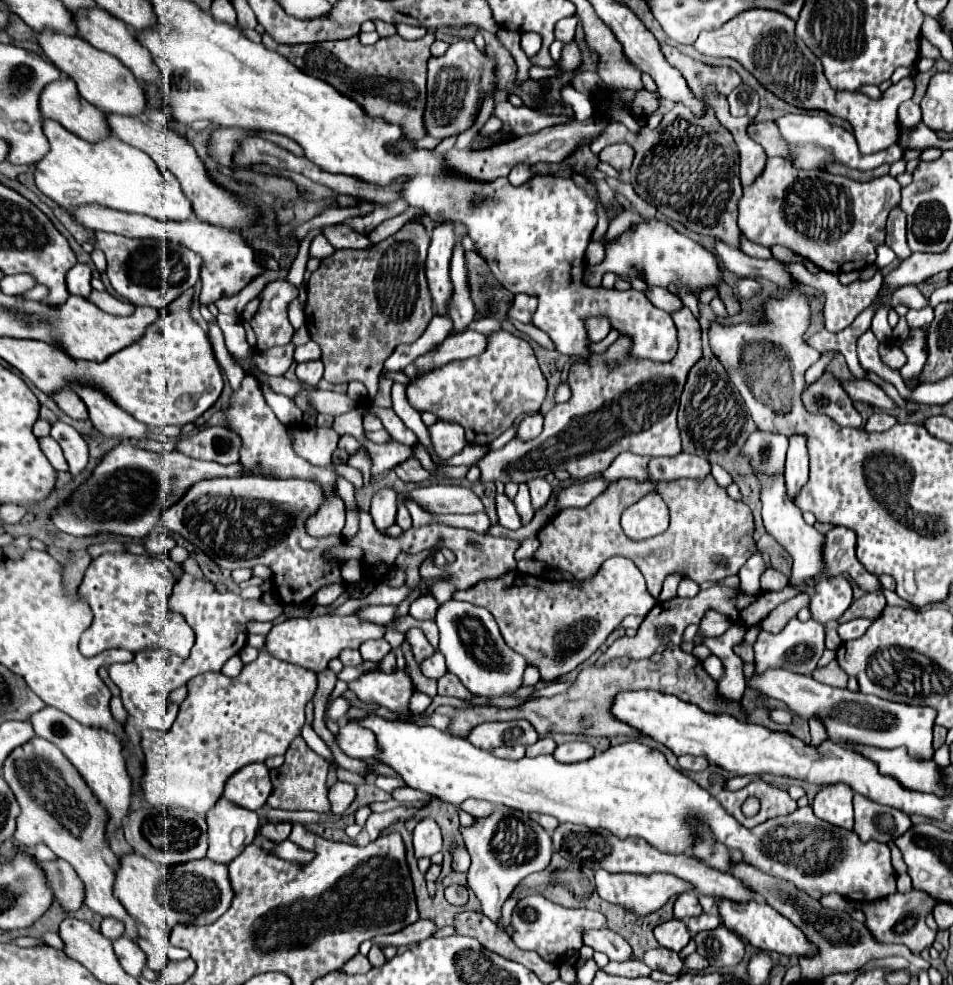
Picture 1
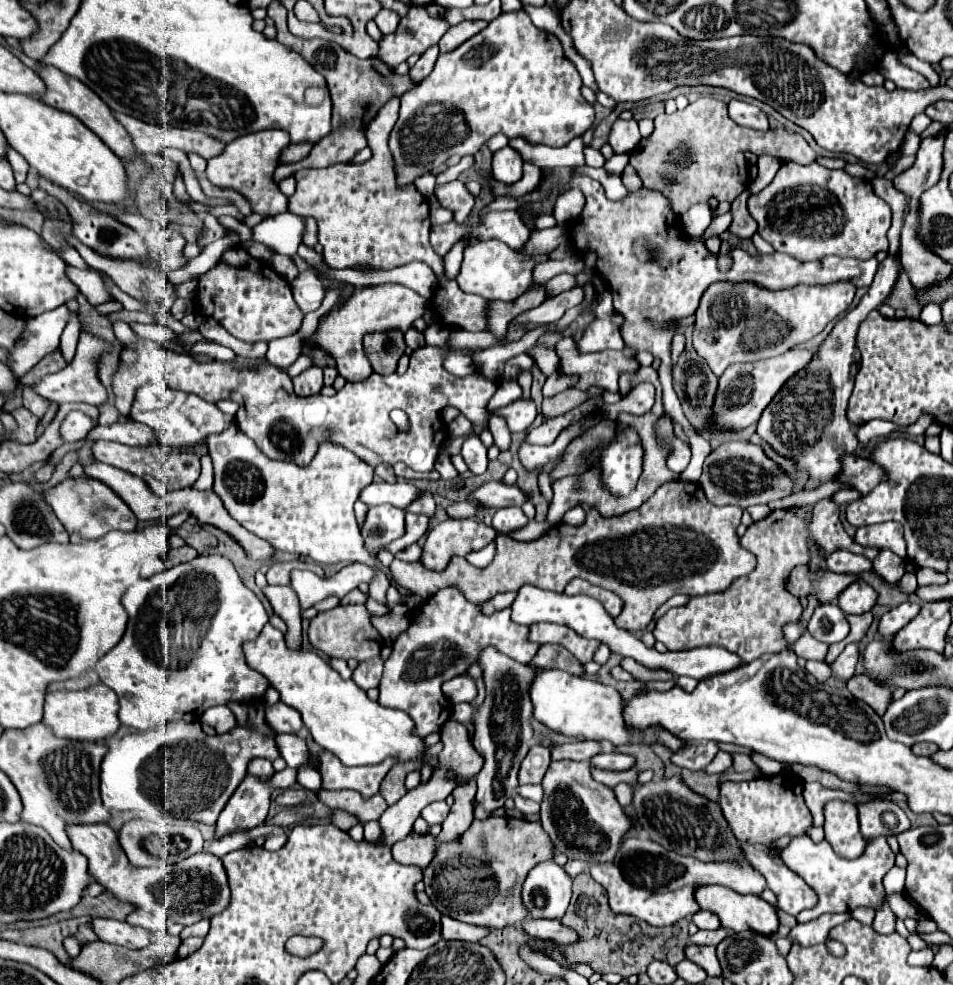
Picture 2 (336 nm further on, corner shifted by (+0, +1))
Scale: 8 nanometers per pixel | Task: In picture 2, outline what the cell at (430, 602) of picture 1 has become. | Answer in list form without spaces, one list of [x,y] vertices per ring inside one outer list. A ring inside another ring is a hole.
[[[517,592],[497,594],[497,596],[493,596],[487,604],[483,604],[481,608],[483,608],[485,614],[491,614],[491,612],[497,612],[497,610],[501,610],[501,608],[505,608],[505,606],[511,606],[511,604],[513,604],[513,602],[511,602],[513,598],[517,598]]]

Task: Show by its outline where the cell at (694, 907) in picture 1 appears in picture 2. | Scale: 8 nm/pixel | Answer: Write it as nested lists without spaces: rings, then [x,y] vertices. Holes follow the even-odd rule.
[[[699,910],[699,912],[693,916],[693,922],[695,922],[701,930],[717,930],[717,928],[721,928],[721,920],[719,920],[713,912],[707,912],[707,910]]]

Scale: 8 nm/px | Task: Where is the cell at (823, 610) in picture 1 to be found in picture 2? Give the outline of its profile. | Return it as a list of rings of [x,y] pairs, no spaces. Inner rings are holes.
[[[859,580],[841,592],[837,602],[845,614],[865,614],[877,604],[877,592],[867,582]]]

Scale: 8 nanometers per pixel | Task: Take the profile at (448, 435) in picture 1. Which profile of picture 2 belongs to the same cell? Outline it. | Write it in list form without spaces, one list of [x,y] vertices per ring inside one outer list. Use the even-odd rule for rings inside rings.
[[[467,438],[461,450],[461,456],[465,458],[469,470],[473,474],[483,474],[487,470],[487,448],[479,438]]]

